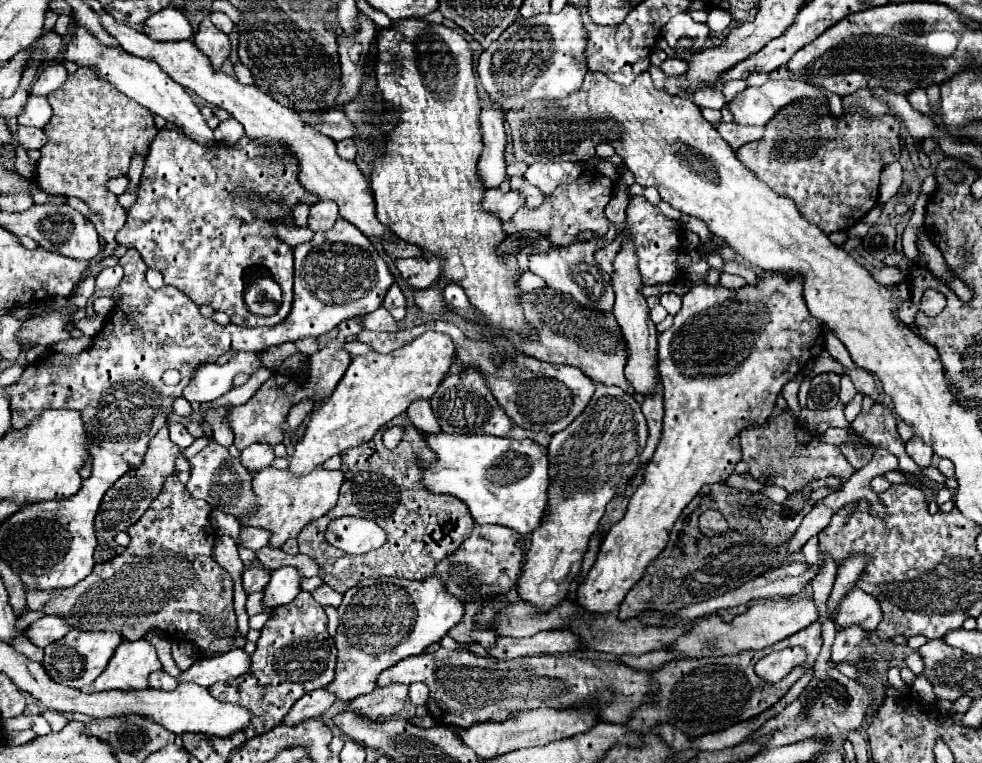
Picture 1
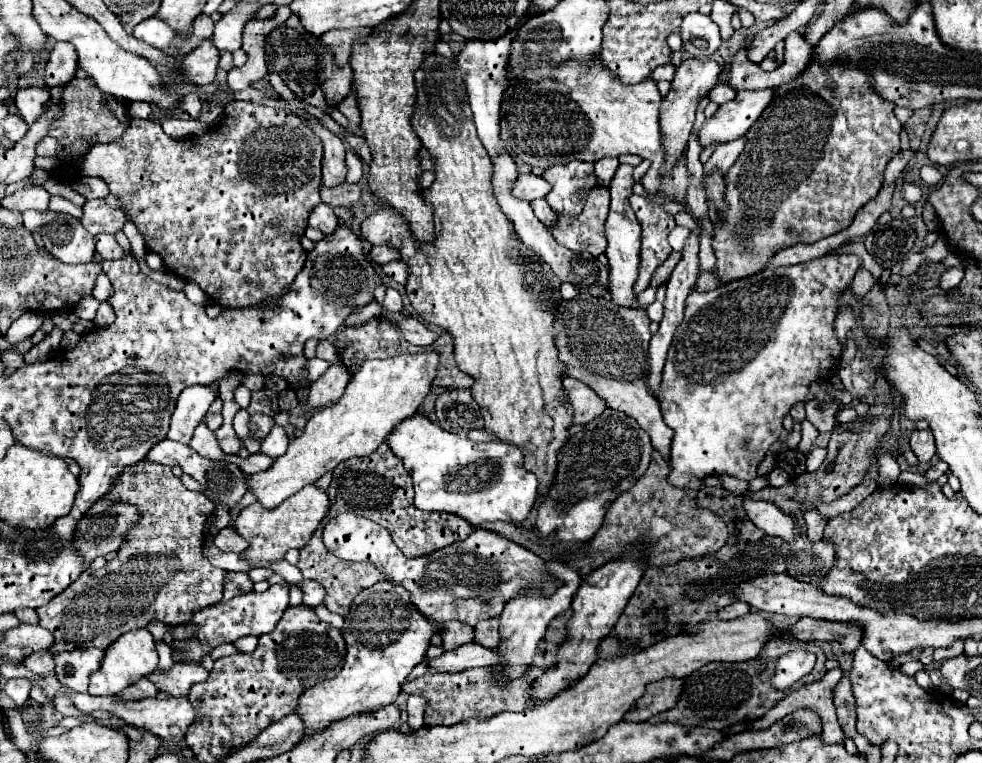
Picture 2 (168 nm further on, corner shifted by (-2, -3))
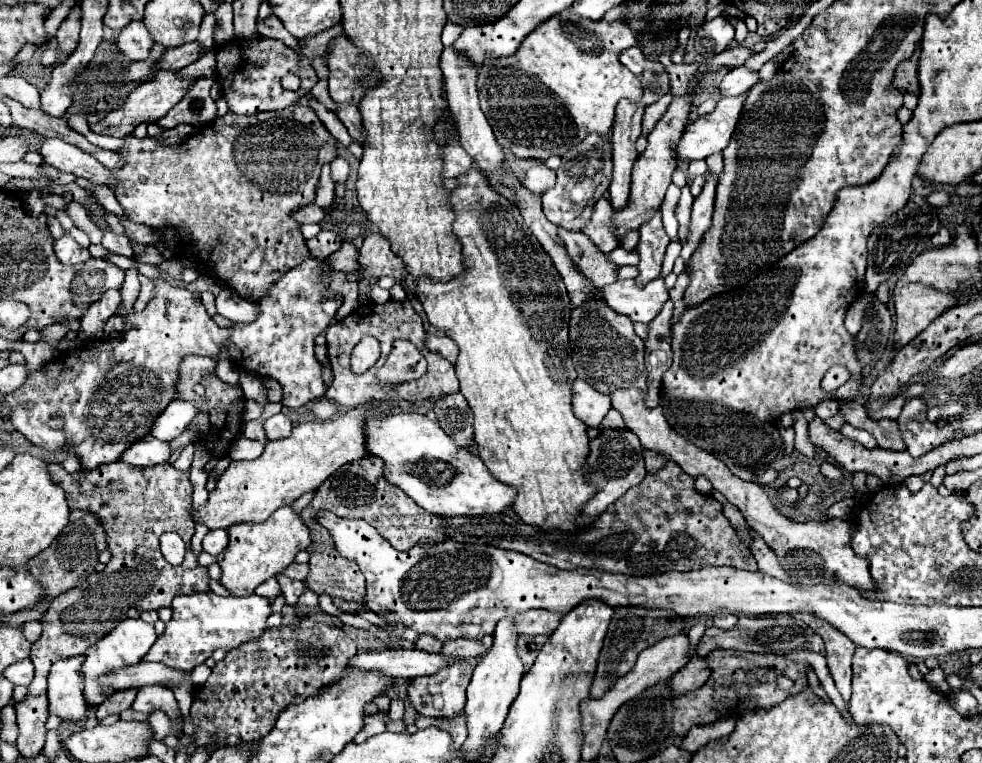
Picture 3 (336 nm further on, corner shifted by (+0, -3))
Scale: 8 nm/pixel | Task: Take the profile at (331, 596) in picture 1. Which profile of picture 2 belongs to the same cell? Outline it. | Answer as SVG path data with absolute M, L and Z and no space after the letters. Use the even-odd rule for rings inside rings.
M304 580L300 582L300 588L304 590L304 604L308 606L320 606L324 602L324 596L326 596L326 588L314 580Z

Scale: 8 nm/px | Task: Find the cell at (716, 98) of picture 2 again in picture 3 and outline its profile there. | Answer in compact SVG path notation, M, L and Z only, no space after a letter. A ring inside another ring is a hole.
M738 66L738 68L732 68L724 76L722 86L720 86L720 94L722 96L740 96L740 94L748 92L758 82L760 82L760 78L758 78L756 70L750 70L746 66Z

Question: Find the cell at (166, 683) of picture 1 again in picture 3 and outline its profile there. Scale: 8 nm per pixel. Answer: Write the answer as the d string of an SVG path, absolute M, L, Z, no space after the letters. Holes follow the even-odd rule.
M126 690L126 692L116 692L112 696L108 696L100 706L98 706L98 712L96 712L96 718L102 720L110 714L120 714L122 710L130 708L132 702L136 698L136 690Z

